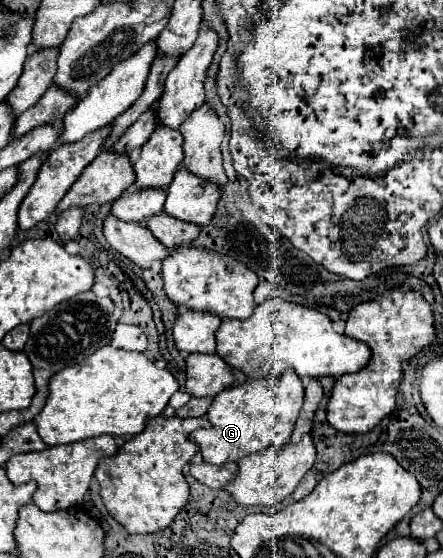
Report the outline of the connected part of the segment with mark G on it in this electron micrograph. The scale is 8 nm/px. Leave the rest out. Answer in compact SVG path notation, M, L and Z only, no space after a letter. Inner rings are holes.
M284 370L282 374L268 376L262 380L252 380L252 382L244 382L238 386L232 386L224 392L220 392L214 402L208 408L208 420L210 420L210 428L200 428L192 434L192 440L200 446L200 454L204 458L204 462L208 464L224 464L224 462L236 462L238 458L258 452L266 446L284 446L290 440L290 434L294 430L294 422L298 418L298 412L302 408L302 400L304 400L304 386L302 380L298 378L298 374L294 370Z

